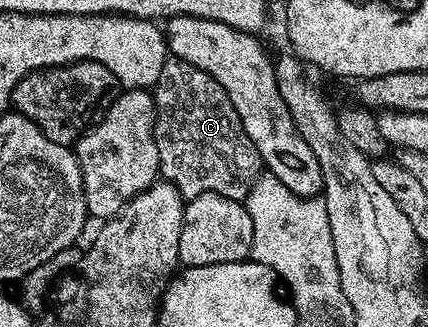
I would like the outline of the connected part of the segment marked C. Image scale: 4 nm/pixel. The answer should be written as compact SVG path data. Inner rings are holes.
M170 55L161 68L153 89L155 98L154 140L157 142L160 175L171 183L185 200L203 193L221 194L225 198L244 201L263 172L260 151L244 132L240 115L233 107L228 92L205 70L200 70L184 59Z

